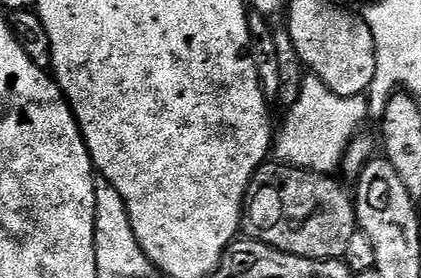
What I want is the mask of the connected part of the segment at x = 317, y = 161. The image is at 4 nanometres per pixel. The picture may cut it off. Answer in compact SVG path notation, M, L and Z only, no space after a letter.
M317 77L308 78L279 134L277 131L274 154L281 163L328 174L341 165L348 143L359 131L358 126L366 116L365 99L359 96L341 97Z

